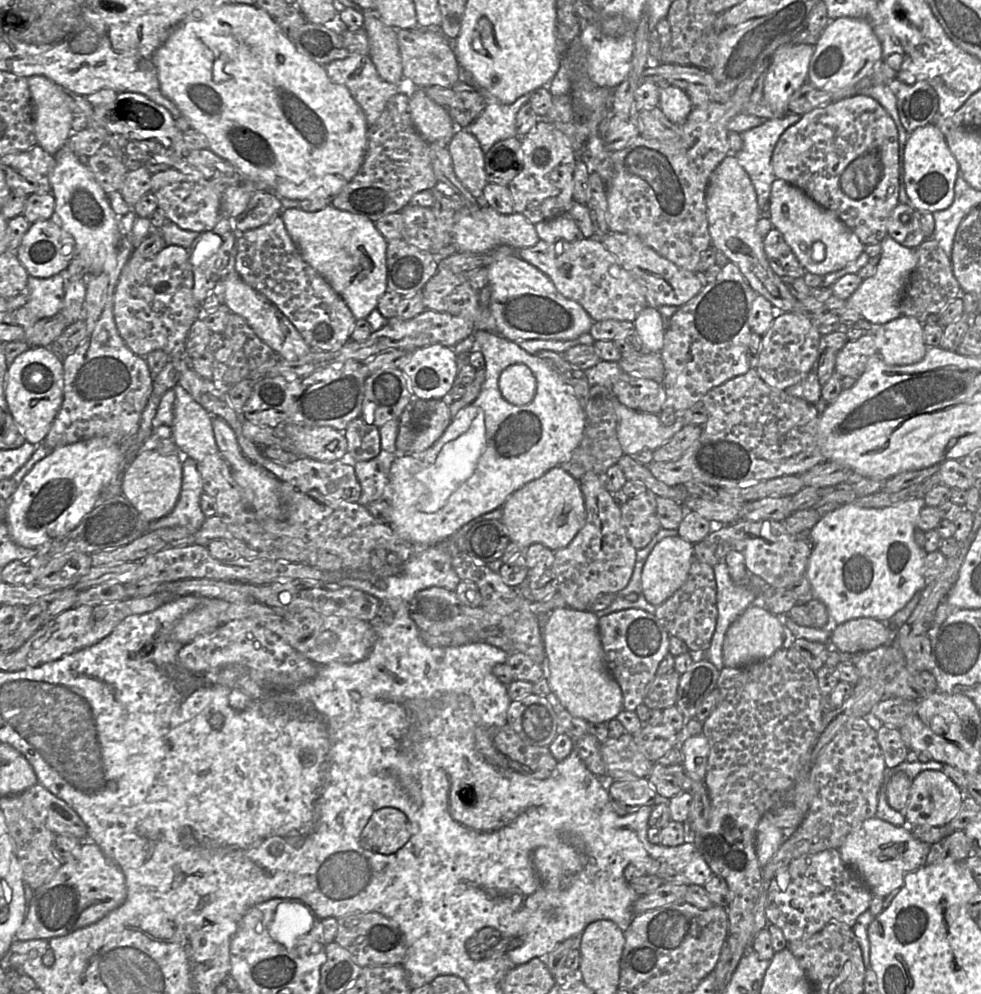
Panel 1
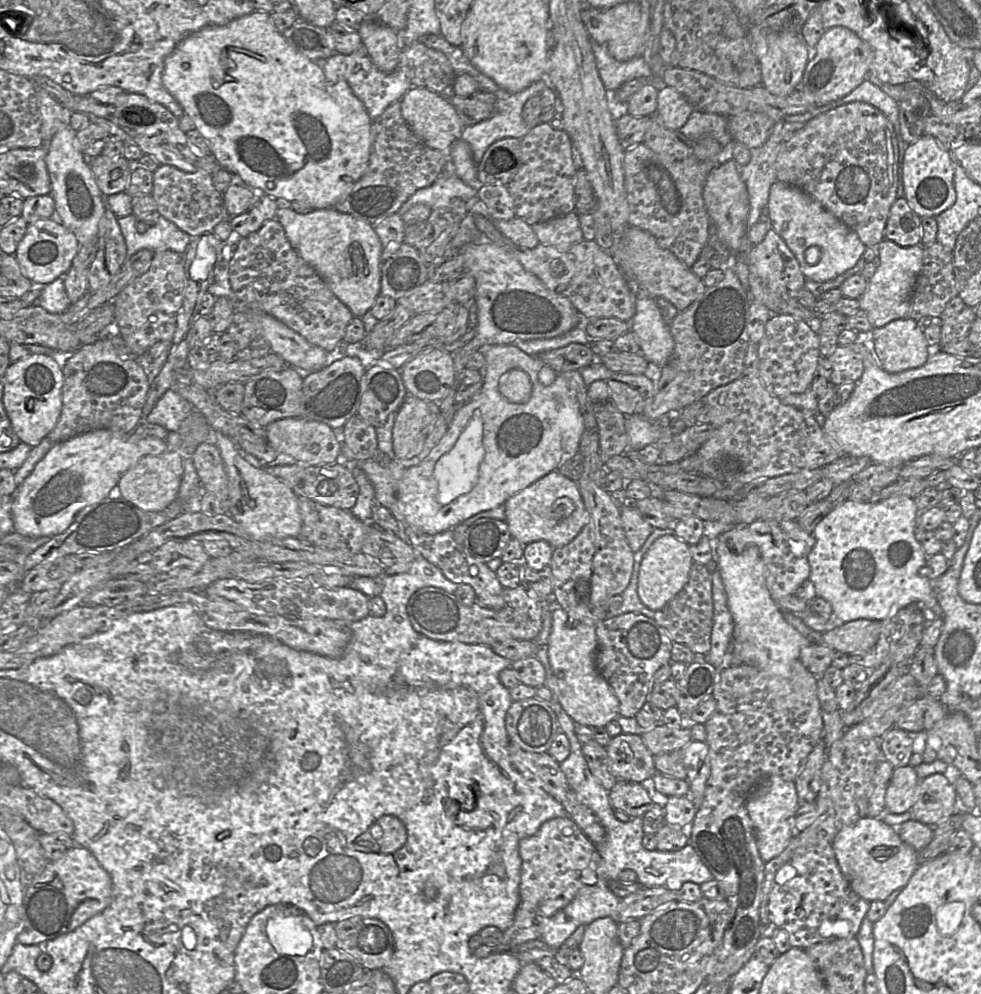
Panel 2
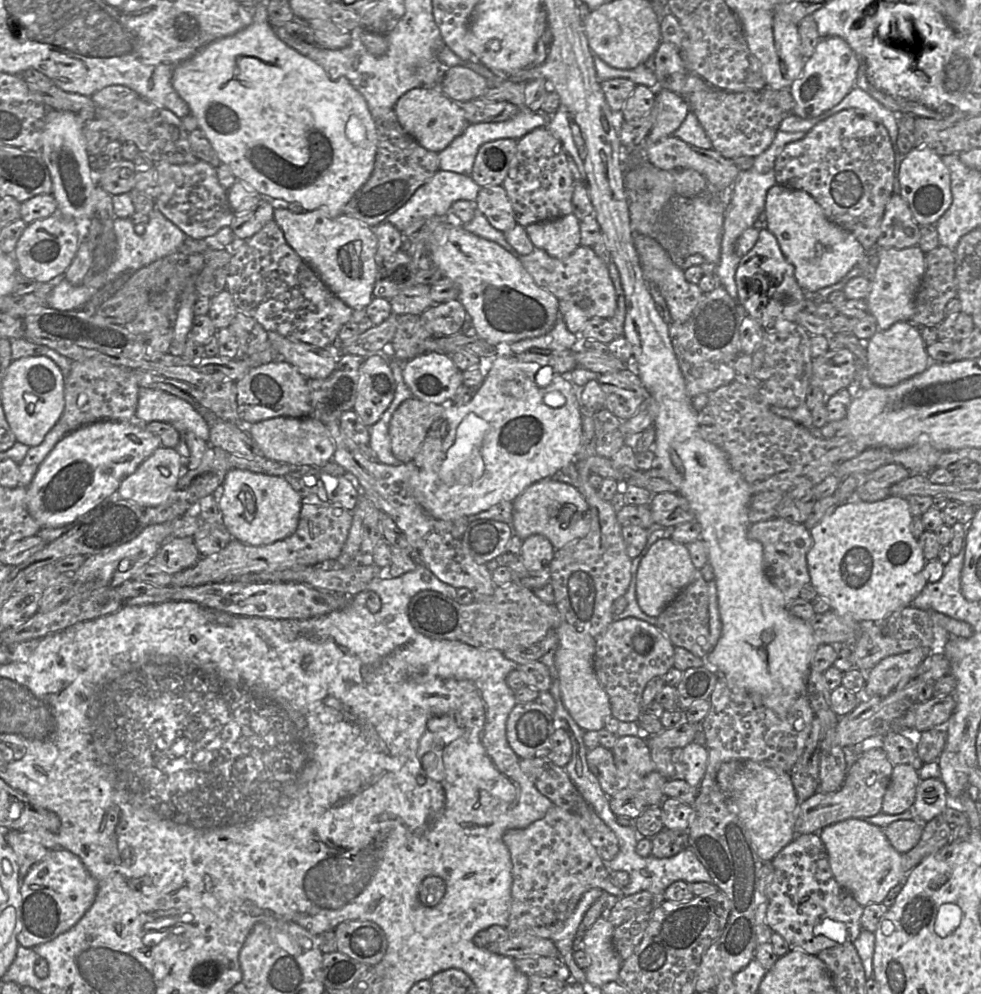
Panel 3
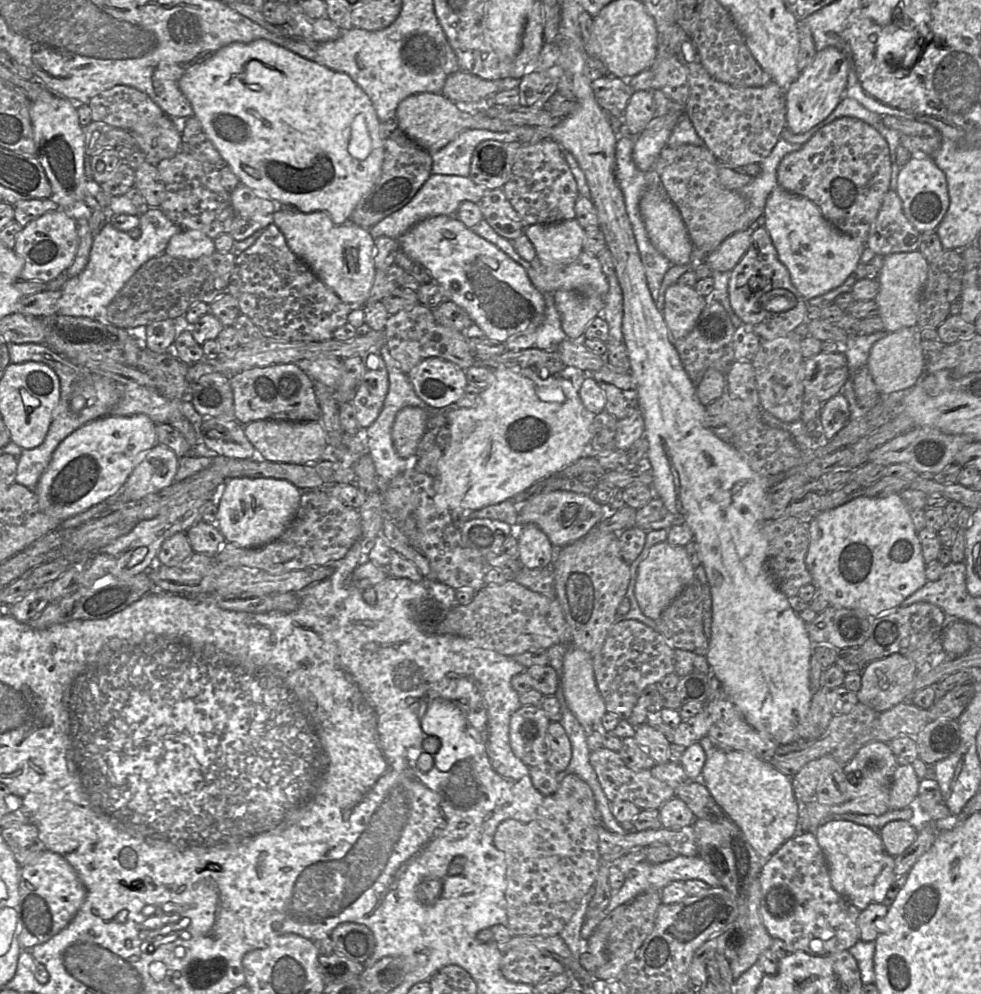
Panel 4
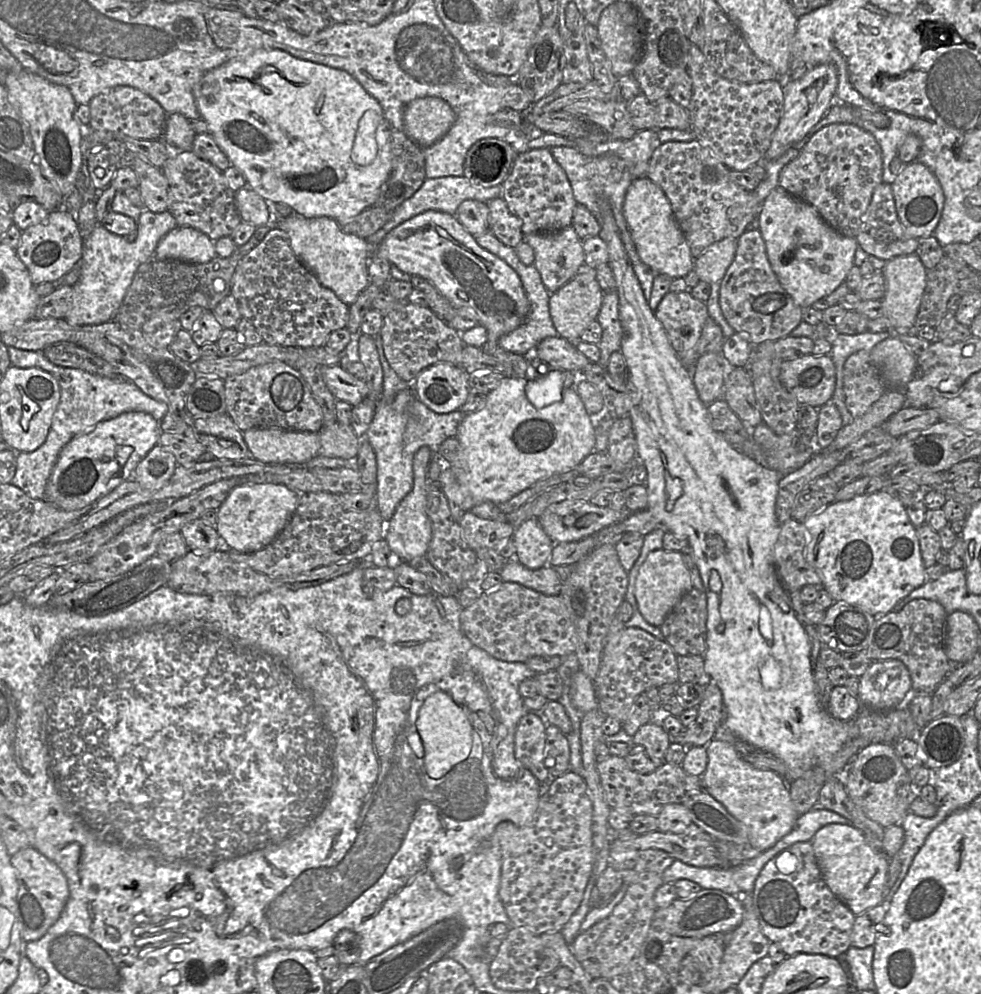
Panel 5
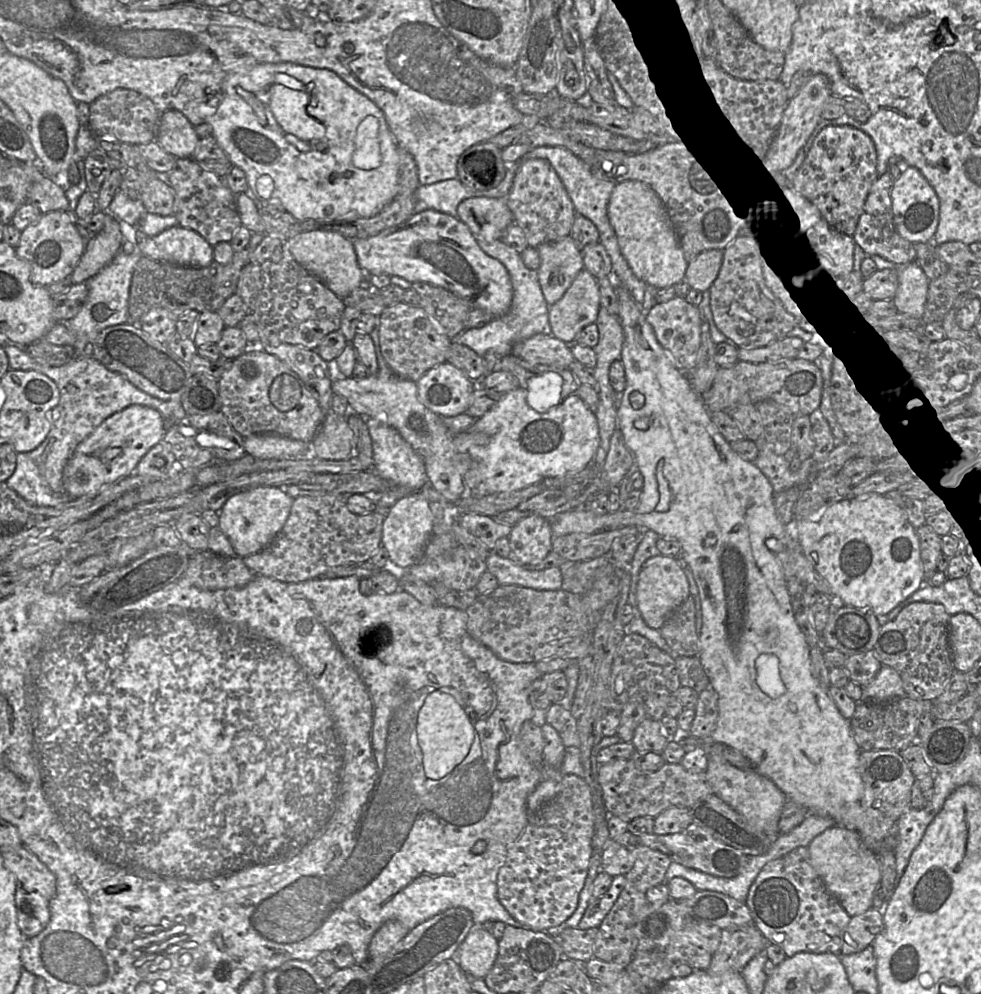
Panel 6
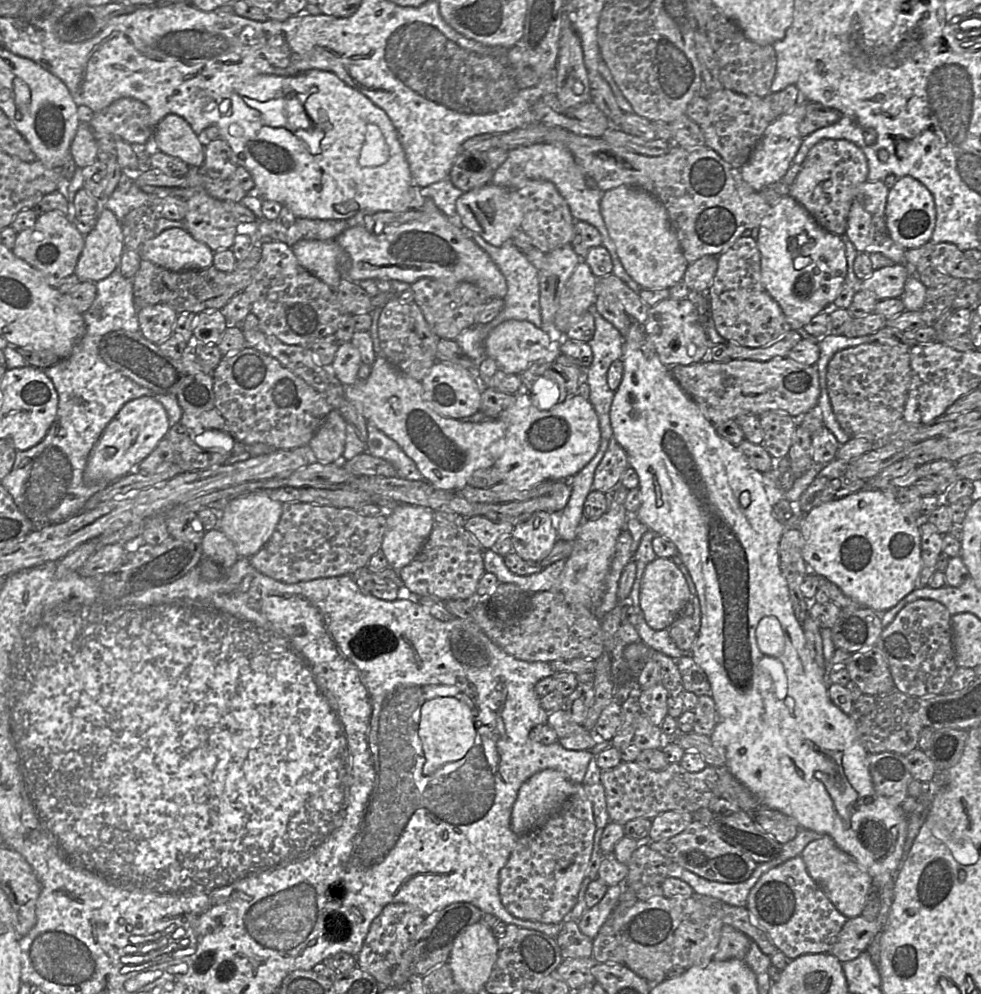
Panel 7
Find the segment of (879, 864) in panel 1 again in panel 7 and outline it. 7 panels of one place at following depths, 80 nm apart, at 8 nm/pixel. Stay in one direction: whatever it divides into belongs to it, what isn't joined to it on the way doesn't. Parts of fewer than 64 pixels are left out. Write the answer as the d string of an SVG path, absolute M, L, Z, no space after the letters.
M829 835L810 842L801 857L811 878L842 915L847 919L861 915L867 896L874 889L871 876L852 857L842 851Z

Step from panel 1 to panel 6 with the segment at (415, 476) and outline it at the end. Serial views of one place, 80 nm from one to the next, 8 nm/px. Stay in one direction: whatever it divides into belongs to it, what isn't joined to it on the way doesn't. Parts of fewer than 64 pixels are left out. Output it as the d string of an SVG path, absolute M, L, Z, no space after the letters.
M518 387L500 399L467 430L489 436L485 445L471 446L468 453L481 472L479 496L513 492L542 481L563 477L590 465L599 447L594 412L576 394L544 412L528 405L526 389Z

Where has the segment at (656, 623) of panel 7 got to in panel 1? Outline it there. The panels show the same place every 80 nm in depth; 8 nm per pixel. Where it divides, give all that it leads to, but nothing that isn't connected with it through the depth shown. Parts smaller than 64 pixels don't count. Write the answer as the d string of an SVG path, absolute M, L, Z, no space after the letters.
M678 536L666 537L655 545L641 575L642 592L650 604L661 605L685 583L693 547Z

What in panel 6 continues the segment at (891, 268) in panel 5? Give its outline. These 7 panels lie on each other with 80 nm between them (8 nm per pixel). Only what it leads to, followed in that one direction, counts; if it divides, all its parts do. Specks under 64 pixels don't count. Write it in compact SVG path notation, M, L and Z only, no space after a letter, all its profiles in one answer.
M916 261L898 267L898 287L892 298L895 310L921 318L927 297L929 279Z

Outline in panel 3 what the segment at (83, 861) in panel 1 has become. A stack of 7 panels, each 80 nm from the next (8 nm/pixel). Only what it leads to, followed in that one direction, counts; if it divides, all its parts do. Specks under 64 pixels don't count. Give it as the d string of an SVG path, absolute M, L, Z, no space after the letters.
M58 849L46 855L33 865L20 884L22 931L17 935L19 945L27 948L37 947L53 940L72 928L87 913L95 902L98 885L81 859L67 849Z

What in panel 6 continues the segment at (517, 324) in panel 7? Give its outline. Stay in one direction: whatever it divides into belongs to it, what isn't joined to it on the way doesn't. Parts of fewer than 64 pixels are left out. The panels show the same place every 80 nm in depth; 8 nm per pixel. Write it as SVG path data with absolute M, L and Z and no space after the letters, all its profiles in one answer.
M535 334L530 338L515 343L511 354L531 365L569 368L575 360L570 344L552 334Z

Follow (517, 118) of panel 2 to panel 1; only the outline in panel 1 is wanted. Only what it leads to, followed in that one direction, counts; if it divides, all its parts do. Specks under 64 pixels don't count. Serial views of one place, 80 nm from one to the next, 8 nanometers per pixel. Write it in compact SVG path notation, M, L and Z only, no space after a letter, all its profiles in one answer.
M482 87L479 88L479 92L485 100L483 112L467 127L457 129L465 129L473 134L478 140L482 151L486 153L496 142L518 136L516 129L517 113L524 104L530 101L534 92L523 94L511 104L501 103L494 95Z

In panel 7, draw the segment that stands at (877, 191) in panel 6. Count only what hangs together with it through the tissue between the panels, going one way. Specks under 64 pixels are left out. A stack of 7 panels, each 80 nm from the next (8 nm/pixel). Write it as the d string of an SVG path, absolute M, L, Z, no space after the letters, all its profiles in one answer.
M882 180L862 183L849 211L846 236L858 252L878 252L891 259L894 263L903 264L906 249L895 243L889 235L886 226L885 208L889 189Z

